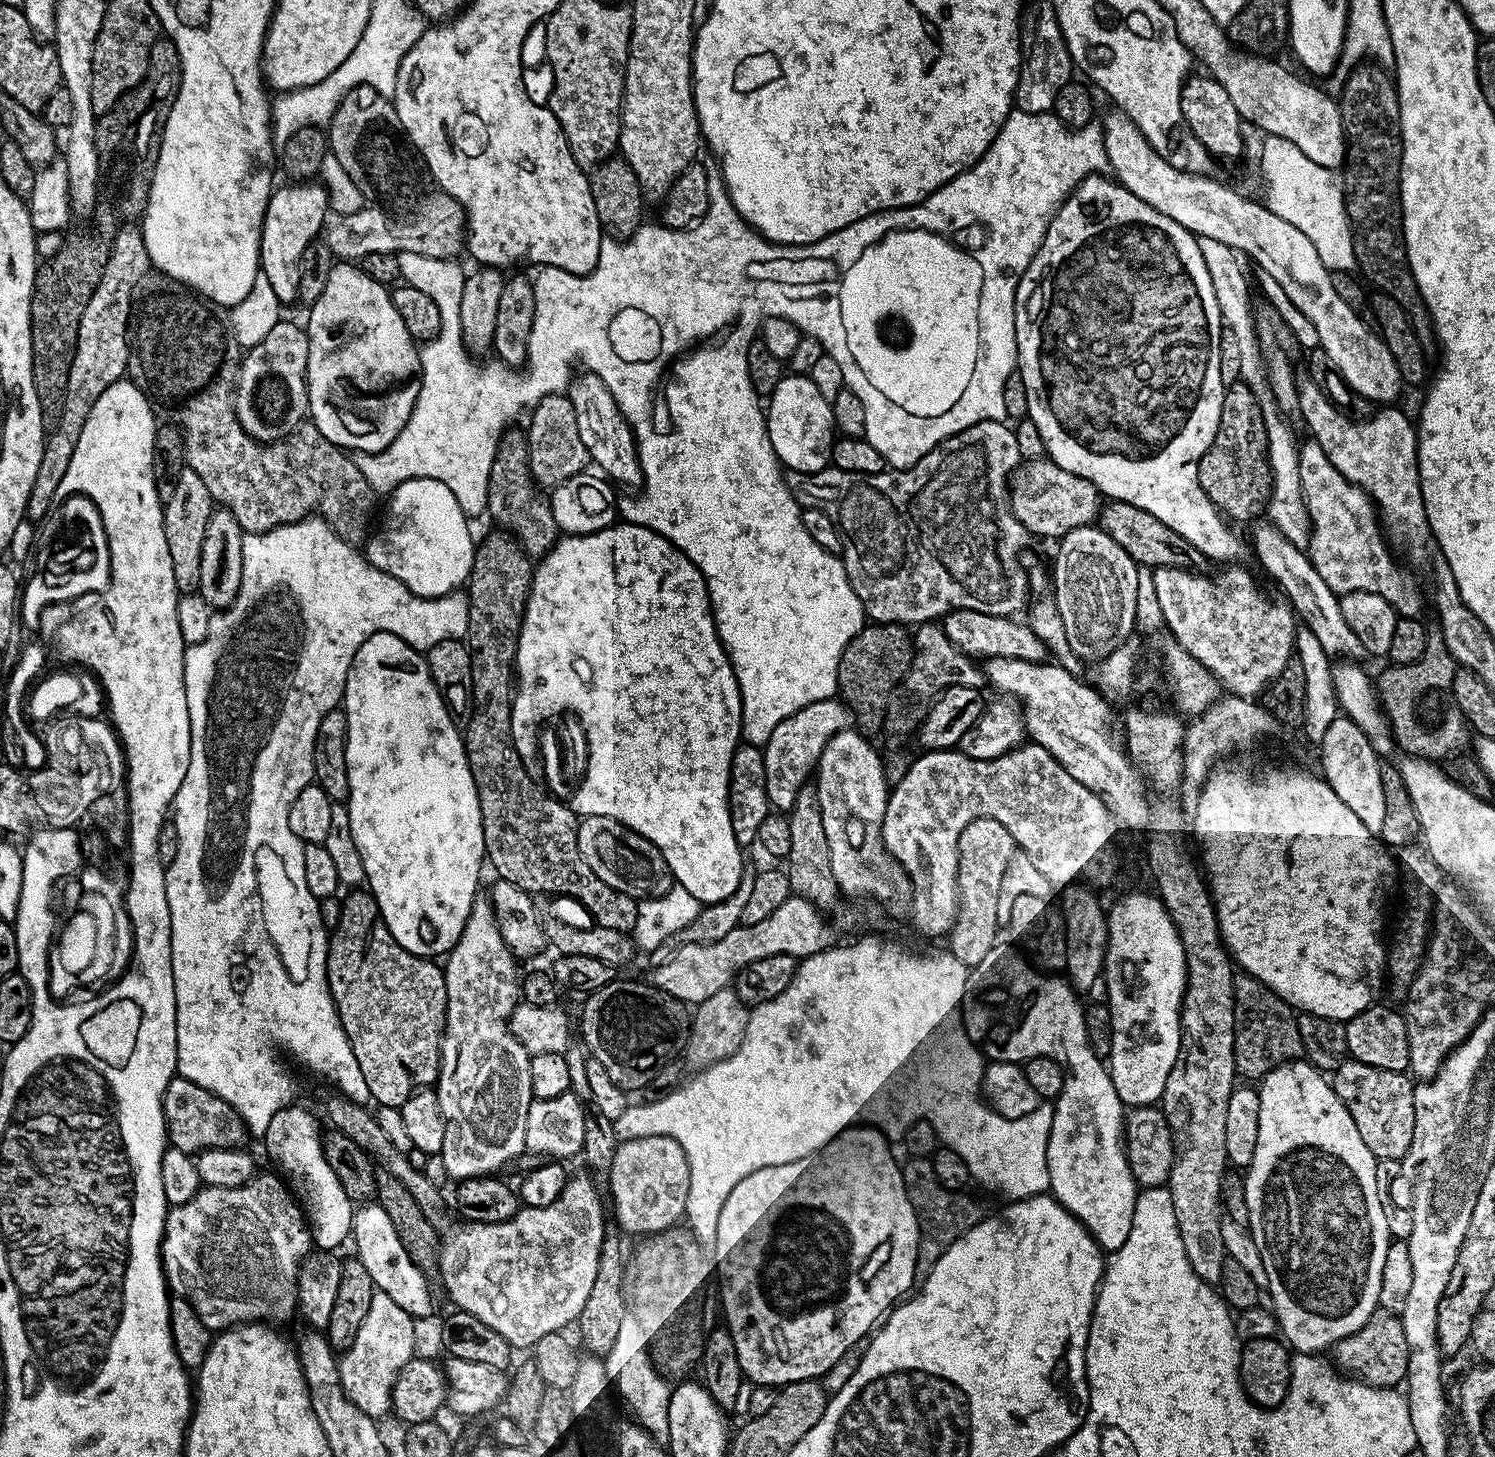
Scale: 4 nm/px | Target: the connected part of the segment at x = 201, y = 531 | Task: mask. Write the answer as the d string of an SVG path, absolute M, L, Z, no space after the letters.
M183 467L175 476L174 483L171 485L172 493L167 493L166 503L164 504L164 529L166 530L166 546L168 547L168 557L170 566L174 566L174 582L176 583L177 593L187 594L197 591L200 583L198 577L202 575L202 538L206 538L206 522L210 522L210 514L214 510L214 501L210 490L206 490L206 482L194 474L190 467Z

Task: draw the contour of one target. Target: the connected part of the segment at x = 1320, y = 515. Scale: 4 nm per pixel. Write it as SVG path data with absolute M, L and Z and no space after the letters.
M1311 438L1305 440L1305 444L1303 441L1299 445L1298 474L1310 525L1306 553L1318 574L1330 590L1337 594L1378 594L1386 598L1386 602L1390 602L1400 616L1419 617L1420 590L1415 578L1396 565L1396 560L1392 557L1393 549L1382 531L1372 499L1368 496L1364 502L1328 502L1324 494L1326 488L1330 490L1338 482L1338 470L1334 470L1334 462L1326 458L1322 446L1318 446Z

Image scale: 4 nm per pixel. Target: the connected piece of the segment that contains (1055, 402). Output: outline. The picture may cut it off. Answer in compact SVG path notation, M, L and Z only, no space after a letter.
M1093 174L1086 177L1086 179L1064 199L1064 203L1061 204L1060 209L1058 209L1056 215L1053 216L1050 226L1042 238L1042 246L1036 251L1034 258L1026 266L1026 270L1022 274L1018 286L1014 289L1014 305L1015 304L1016 320L1014 316L1014 343L1016 345L1018 371L1022 378L1022 382L1026 382L1026 402L1028 403L1027 419L1032 420L1034 426L1038 426L1038 434L1042 434L1042 442L1044 443L1044 451L1047 458L1060 466L1062 470L1070 471L1070 473L1076 474L1080 478L1088 479L1100 492L1101 497L1107 498L1109 501L1121 500L1122 502L1130 502L1130 506L1138 506L1142 510L1146 510L1146 514L1154 514L1154 518L1166 522L1166 526L1170 526L1170 530L1174 530L1174 534L1182 534L1182 538L1186 538L1186 542L1193 544L1193 546L1209 561L1239 561L1236 560L1240 556L1239 538L1224 525L1224 522L1226 523L1225 517L1222 515L1219 508L1213 506L1210 502L1210 498L1206 494L1206 490L1202 490L1202 486L1198 482L1198 466L1200 465L1200 460L1206 454L1206 450L1209 446L1214 442L1214 434L1218 434L1218 422L1222 418L1222 398L1224 397L1224 390L1226 387L1222 382L1222 370L1218 370L1218 362L1220 361L1220 329L1222 327L1220 311L1218 310L1218 298L1214 294L1214 282L1210 282L1210 270L1206 270L1206 258L1202 258L1199 239L1193 236L1192 233L1187 232L1178 222L1174 222L1174 218L1166 218L1166 214L1162 214L1158 210L1154 210L1154 206L1142 202L1142 198L1130 194L1130 190L1126 190L1115 179L1109 178L1104 174Z

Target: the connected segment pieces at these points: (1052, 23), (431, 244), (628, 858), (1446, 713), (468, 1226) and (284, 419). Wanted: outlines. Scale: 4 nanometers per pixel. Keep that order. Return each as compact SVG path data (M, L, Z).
M1044 2L1036 8L1036 21L1032 24L1033 48L1027 49L1020 65L1020 77L1014 97L1014 104L1021 112L1038 114L1052 112L1054 98L1058 98L1058 90L1066 86L1074 76L1072 56L1064 44L1064 35L1056 17L1056 9L1051 3Z
M437 188L417 195L413 215L397 220L379 206L365 206L354 214L341 216L327 229L324 241L335 259L342 262L359 262L366 254L401 252L420 254L422 257L453 259L458 250L458 228L467 225L464 207L450 194Z
M586 816L576 825L578 850L584 864L614 890L633 898L660 897L674 885L668 863L658 846L622 822L605 816Z
M1439 630L1429 631L1424 657L1413 664L1392 664L1374 680L1376 699L1401 753L1423 760L1444 762L1447 756L1460 752L1470 744L1470 728L1452 696L1452 683L1458 665L1446 650Z
M573 1175L562 1194L545 1208L521 1207L516 1215L493 1224L465 1223L443 1237L438 1257L438 1273L448 1296L462 1312L474 1314L490 1330L498 1330L513 1349L531 1349L538 1338L567 1329L567 1324L579 1321L582 1306L590 1298L595 1275L598 1274L599 1252L606 1233L604 1208L592 1185L593 1177Z
M282 318L258 342L253 348L243 353L240 362L240 373L234 385L234 399L236 402L236 417L255 440L261 440L264 444L270 444L273 440L281 440L284 436L290 435L298 425L305 423L309 415L308 410L308 334L303 327L291 324L288 318Z

